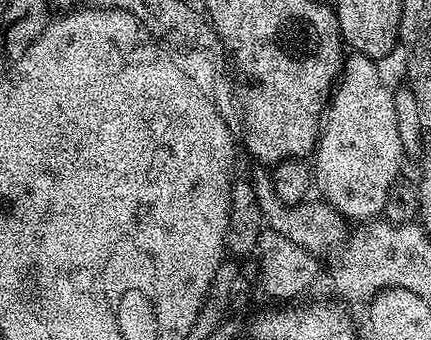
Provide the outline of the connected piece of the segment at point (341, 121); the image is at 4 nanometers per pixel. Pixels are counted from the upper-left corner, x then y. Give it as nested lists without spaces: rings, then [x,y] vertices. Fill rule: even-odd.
[[[350,53],[345,56],[342,70],[340,72],[340,78],[330,96],[329,104],[326,108],[325,116],[322,120],[322,129],[318,132],[318,145],[314,149],[312,156],[312,171],[316,176],[316,187],[322,190],[321,198],[330,206],[337,209],[342,218],[347,221],[353,221],[355,224],[362,225],[367,221],[374,221],[382,215],[382,210],[386,204],[386,198],[388,197],[388,189],[392,184],[399,182],[400,176],[398,175],[402,171],[402,159],[404,160],[404,152],[400,145],[400,133],[396,129],[396,105],[394,104],[394,91],[392,87],[382,80],[382,75],[378,72],[379,64],[373,59],[369,59],[367,55],[360,55],[357,53]]]

